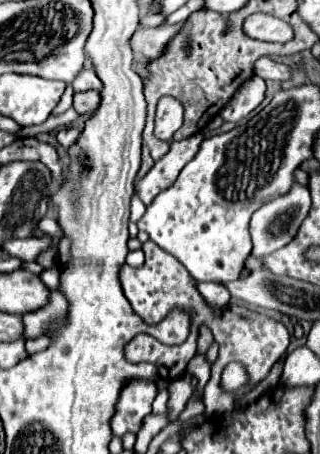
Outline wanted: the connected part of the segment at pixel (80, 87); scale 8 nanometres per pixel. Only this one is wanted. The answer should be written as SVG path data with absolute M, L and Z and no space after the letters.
M83 69L77 77L75 77L75 81L71 83L73 85L73 91L77 93L77 91L89 91L89 89L101 89L101 81L99 81L99 77L95 75L95 71L93 69Z

